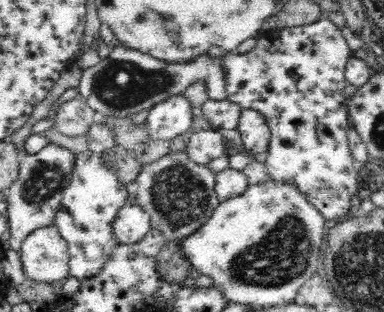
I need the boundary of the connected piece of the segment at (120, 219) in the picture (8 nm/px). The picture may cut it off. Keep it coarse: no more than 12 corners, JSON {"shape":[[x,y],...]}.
{"shape":[[133,190],[118,210],[113,233],[118,243],[136,243],[150,230],[150,216]]}

